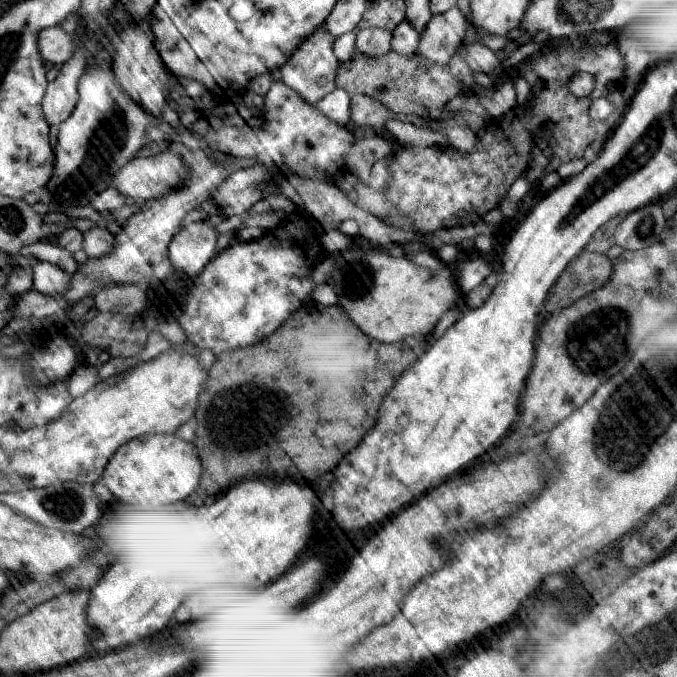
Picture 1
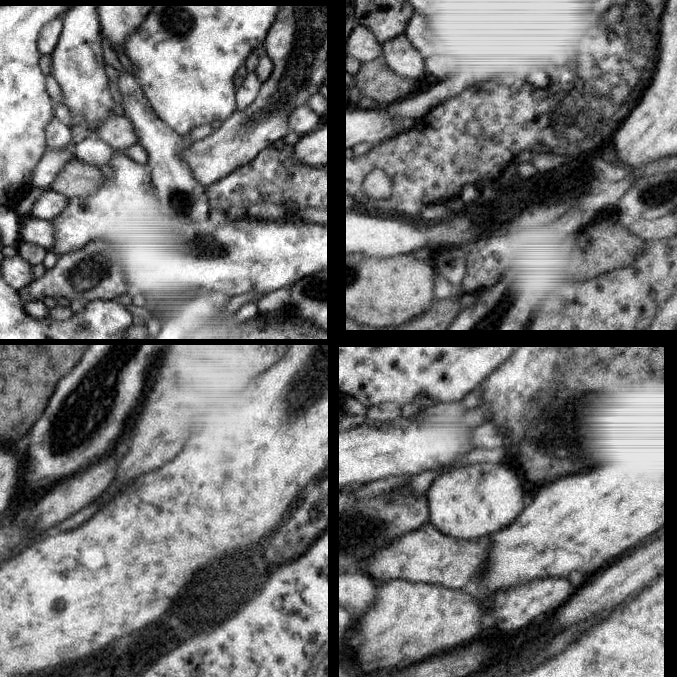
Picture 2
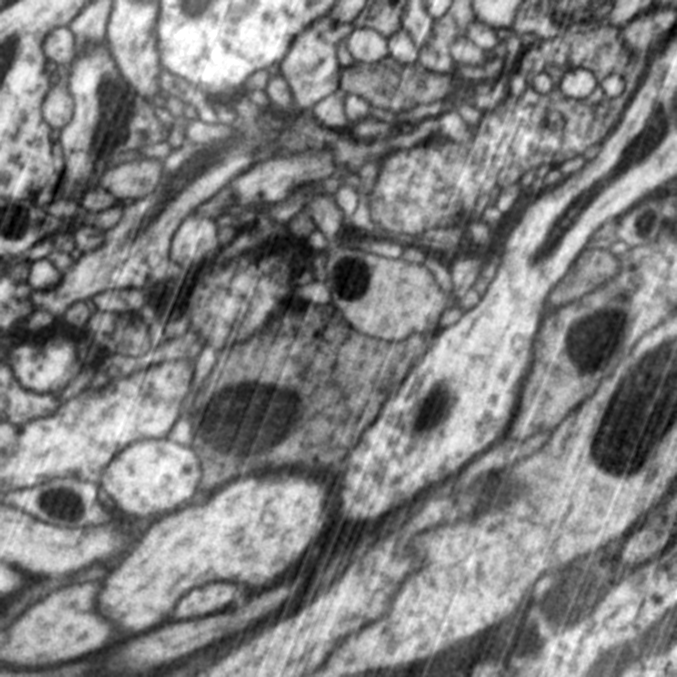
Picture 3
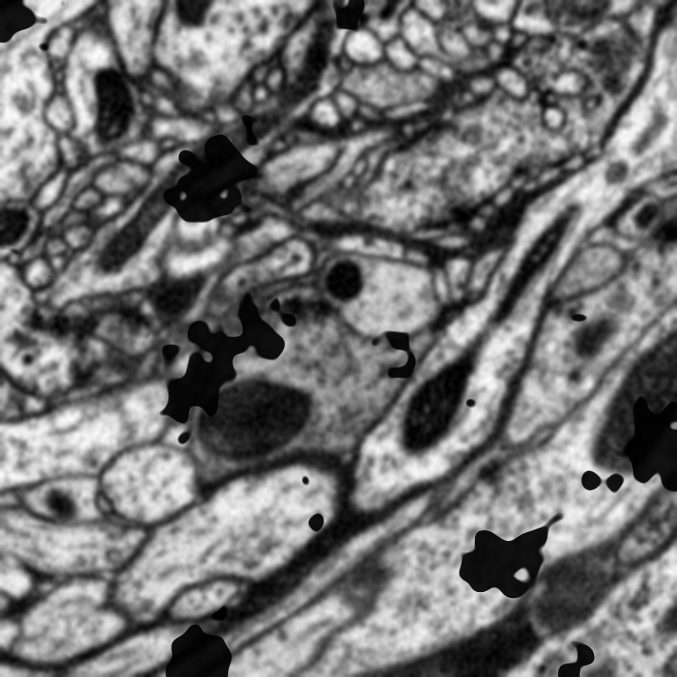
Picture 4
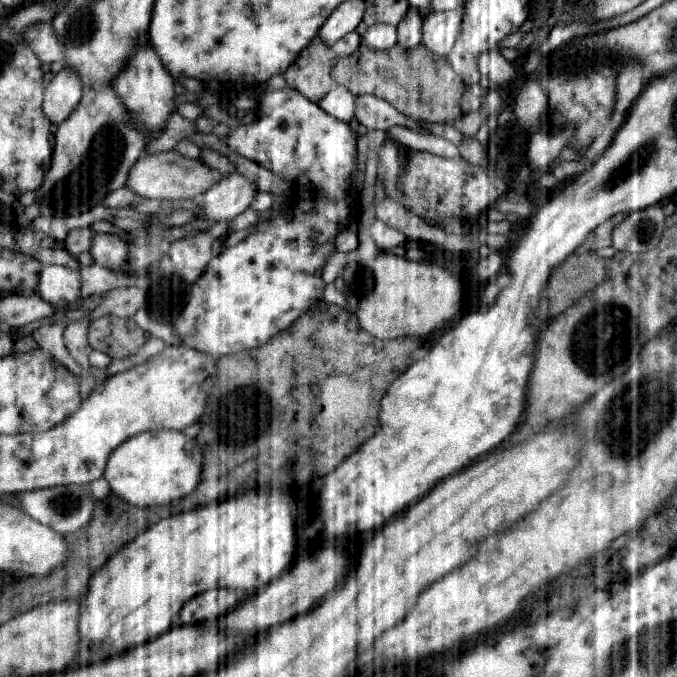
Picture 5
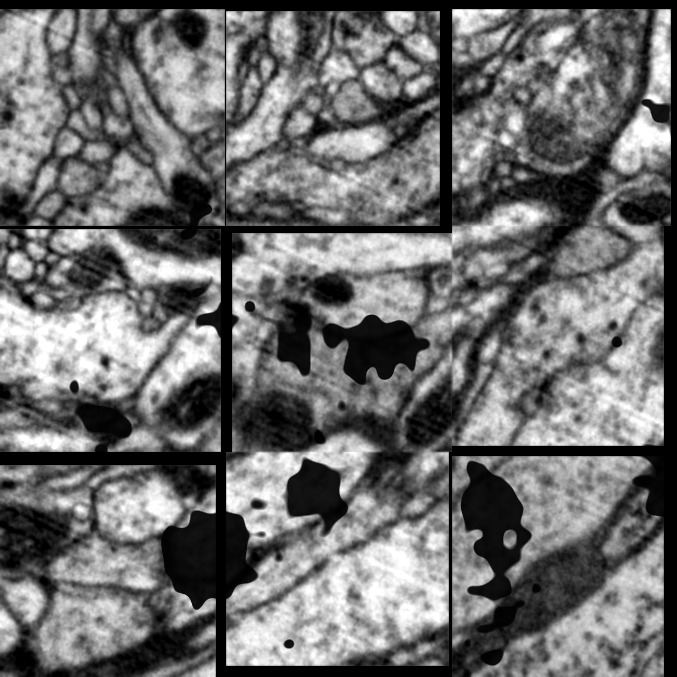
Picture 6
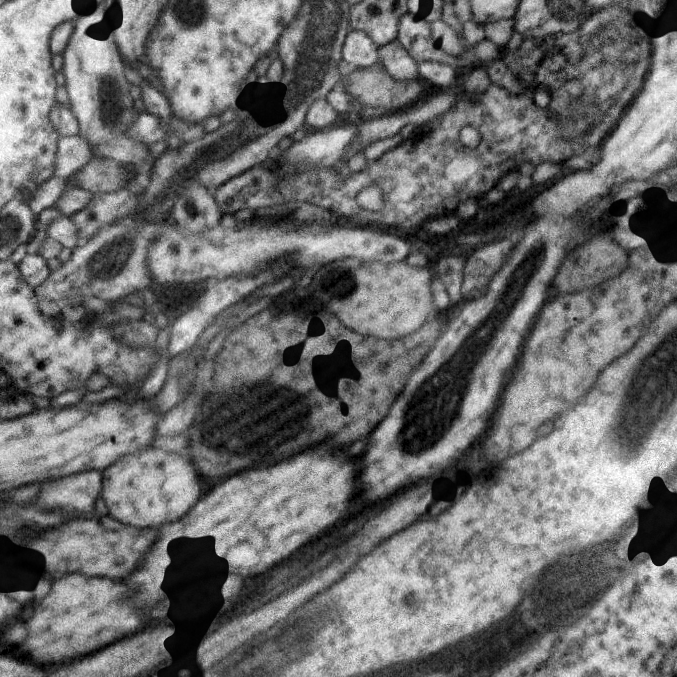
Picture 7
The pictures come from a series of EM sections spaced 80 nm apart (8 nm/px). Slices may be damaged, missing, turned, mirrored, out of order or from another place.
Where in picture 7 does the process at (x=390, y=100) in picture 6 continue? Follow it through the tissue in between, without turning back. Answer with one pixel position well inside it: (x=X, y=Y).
(x=401, y=66)

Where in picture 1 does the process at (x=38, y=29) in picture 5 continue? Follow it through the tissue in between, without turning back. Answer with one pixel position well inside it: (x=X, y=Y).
(x=56, y=45)

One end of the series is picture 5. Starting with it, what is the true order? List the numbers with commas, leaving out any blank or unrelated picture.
5, 1, 3, 4, 7, 2, 6

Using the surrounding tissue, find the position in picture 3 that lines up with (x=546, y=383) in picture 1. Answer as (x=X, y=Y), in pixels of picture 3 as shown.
(x=546, y=383)

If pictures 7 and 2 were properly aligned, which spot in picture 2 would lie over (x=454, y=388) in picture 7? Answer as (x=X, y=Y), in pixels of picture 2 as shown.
(x=104, y=394)

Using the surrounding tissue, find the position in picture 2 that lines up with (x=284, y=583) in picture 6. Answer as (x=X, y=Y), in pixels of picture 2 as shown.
(x=612, y=602)

